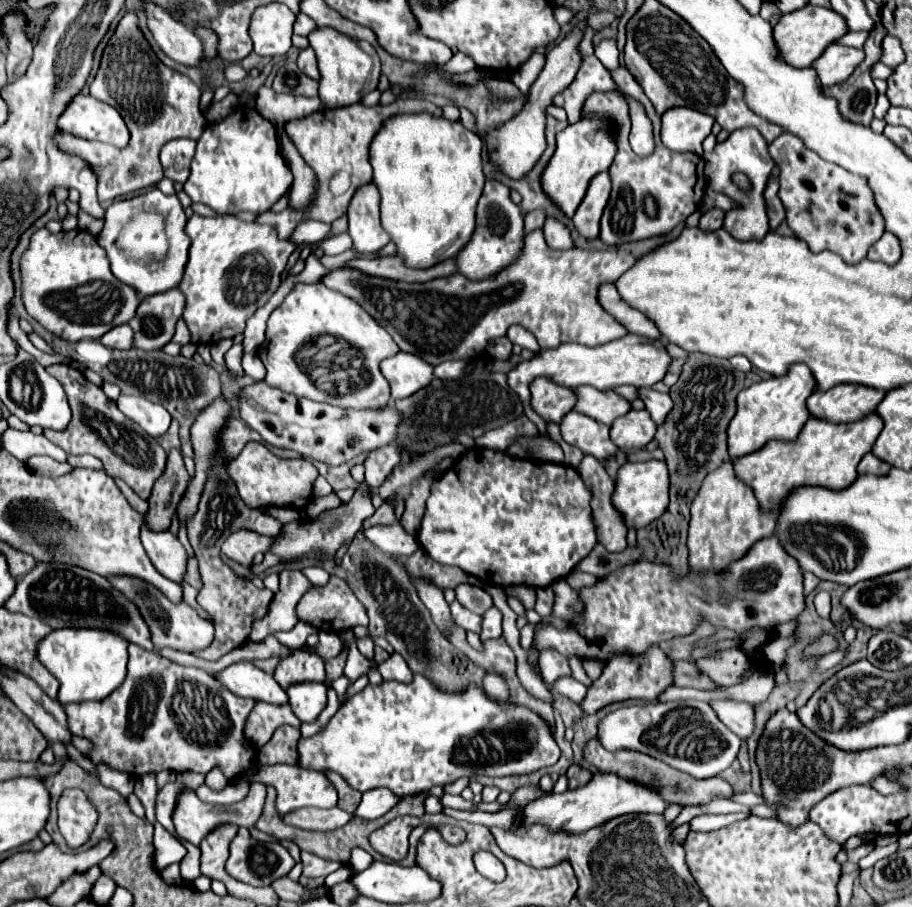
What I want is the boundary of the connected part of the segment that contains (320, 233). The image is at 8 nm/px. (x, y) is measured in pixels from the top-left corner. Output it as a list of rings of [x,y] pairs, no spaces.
[[[304,220],[294,228],[288,242],[292,242],[292,244],[314,244],[314,242],[322,240],[328,232],[330,232],[328,224],[322,224],[316,220]]]

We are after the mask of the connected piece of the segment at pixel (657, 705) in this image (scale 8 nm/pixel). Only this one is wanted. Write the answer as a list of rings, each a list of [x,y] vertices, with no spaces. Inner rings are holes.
[[[700,700],[650,702],[646,706],[618,708],[600,720],[598,740],[610,752],[642,752],[694,778],[718,776],[736,760],[742,744],[734,732],[728,732],[728,728],[724,728],[724,724],[716,720],[710,704]]]

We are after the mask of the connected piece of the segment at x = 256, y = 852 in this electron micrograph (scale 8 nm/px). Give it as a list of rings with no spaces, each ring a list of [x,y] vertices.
[[[240,828],[230,844],[230,858],[226,862],[226,872],[244,884],[260,888],[260,886],[270,886],[274,880],[286,876],[294,864],[296,862],[292,860],[292,856],[284,846],[280,846],[278,842],[260,842],[252,838],[252,834],[246,828]]]

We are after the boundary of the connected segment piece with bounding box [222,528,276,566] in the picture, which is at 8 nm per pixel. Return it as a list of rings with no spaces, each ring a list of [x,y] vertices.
[[[242,528],[242,530],[232,532],[224,540],[222,554],[226,554],[234,562],[240,562],[244,566],[250,566],[254,554],[268,552],[274,540],[276,540],[274,536],[262,536],[262,534],[256,534],[256,532],[250,532],[250,530],[244,530]]]

